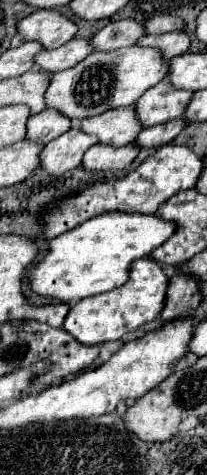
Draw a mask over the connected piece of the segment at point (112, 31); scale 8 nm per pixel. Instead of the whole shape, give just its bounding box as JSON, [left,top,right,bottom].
[92,19,146,51]

